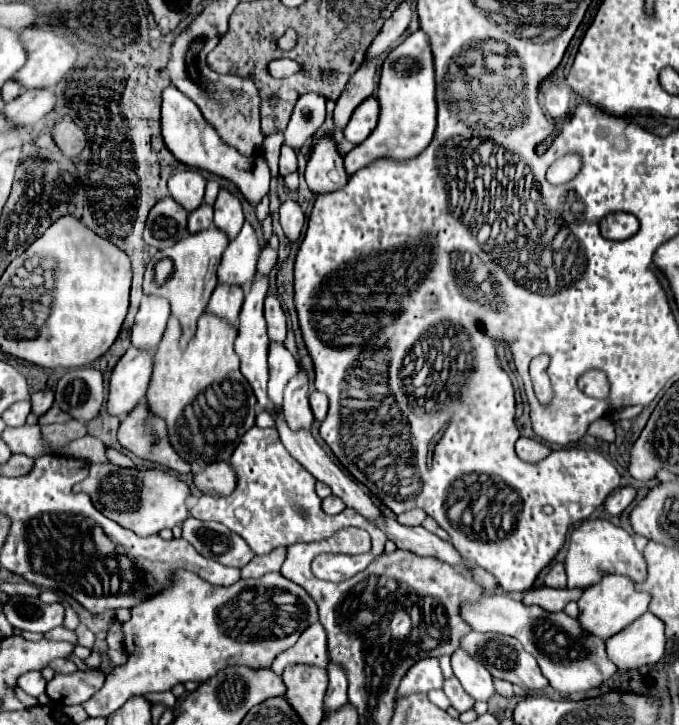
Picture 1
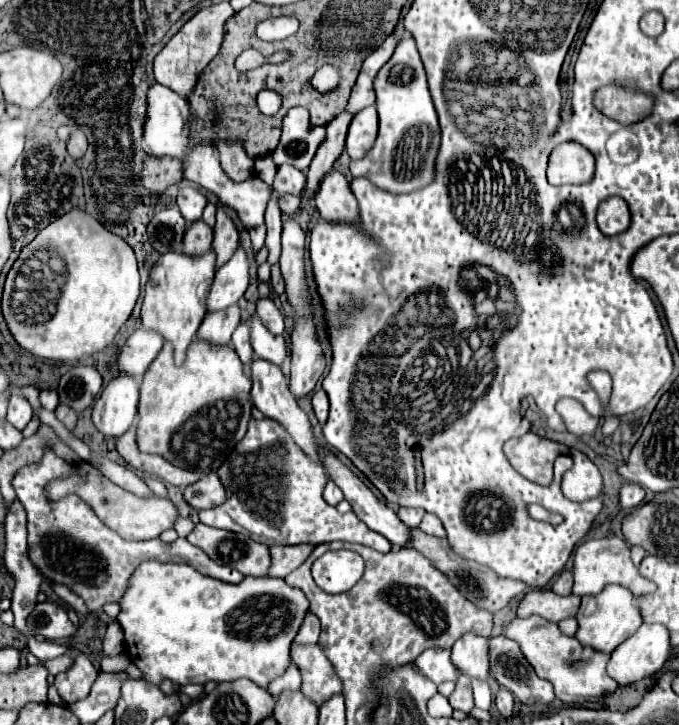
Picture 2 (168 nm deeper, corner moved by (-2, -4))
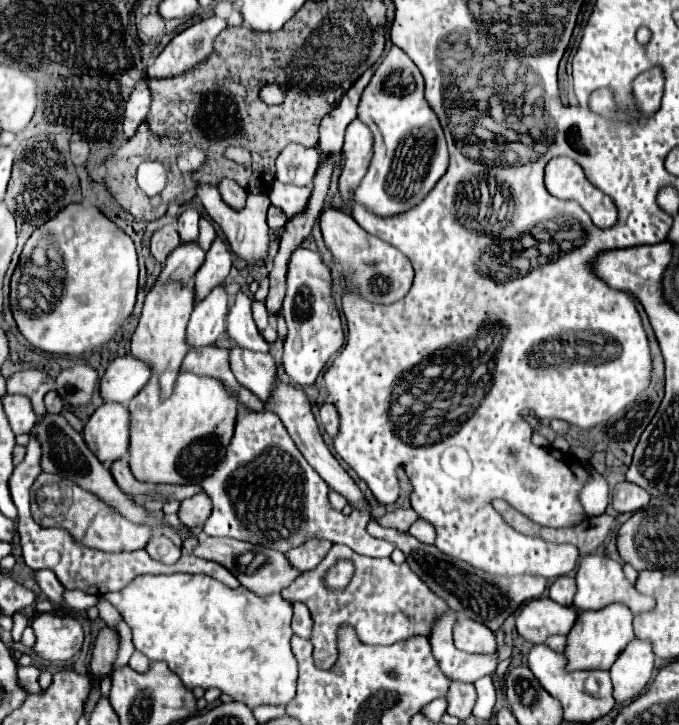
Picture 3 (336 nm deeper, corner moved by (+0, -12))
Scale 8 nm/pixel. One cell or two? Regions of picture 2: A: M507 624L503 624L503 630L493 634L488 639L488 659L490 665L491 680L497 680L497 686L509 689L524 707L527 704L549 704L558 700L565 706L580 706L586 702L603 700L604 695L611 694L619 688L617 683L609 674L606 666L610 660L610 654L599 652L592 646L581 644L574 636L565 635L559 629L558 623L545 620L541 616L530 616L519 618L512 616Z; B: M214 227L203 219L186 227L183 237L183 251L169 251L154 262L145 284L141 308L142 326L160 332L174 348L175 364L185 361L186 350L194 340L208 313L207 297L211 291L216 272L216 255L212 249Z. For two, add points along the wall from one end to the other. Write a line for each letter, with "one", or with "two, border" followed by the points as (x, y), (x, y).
A: two, border (498, 633), (517, 642), (524, 658), (534, 671), (551, 684), (554, 696), (557, 699)
B: two, border (211, 249), (198, 255), (182, 252)

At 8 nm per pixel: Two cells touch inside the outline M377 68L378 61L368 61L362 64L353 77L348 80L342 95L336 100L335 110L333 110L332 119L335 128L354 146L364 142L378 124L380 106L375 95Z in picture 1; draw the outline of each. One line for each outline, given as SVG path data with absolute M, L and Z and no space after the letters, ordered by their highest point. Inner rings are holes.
M368 61L358 68L353 77L348 80L344 91L336 100L333 110L333 124L339 133L346 128L351 115L368 96L375 94L377 85L376 71L378 61Z
M376 95L368 96L368 99L365 99L364 103L360 104L360 107L353 112L341 134L354 146L361 144L375 130L379 111L380 106Z

